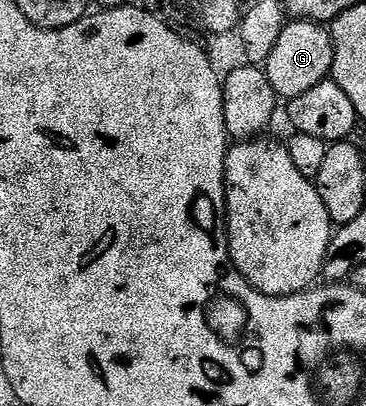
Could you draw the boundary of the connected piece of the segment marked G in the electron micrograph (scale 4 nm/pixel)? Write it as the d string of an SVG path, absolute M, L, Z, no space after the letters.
M289 20L274 48L268 49L269 56L263 63L265 76L277 91L282 101L288 102L307 94L311 86L330 79L333 71L333 34L324 24L310 20Z

